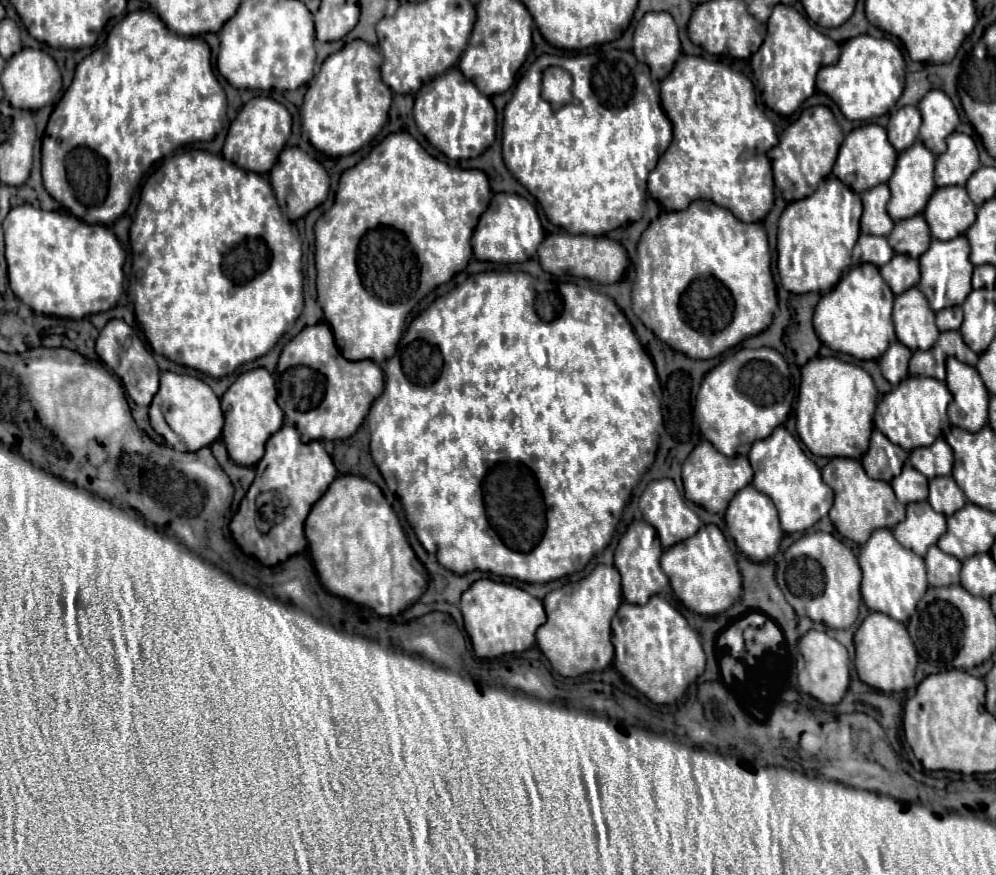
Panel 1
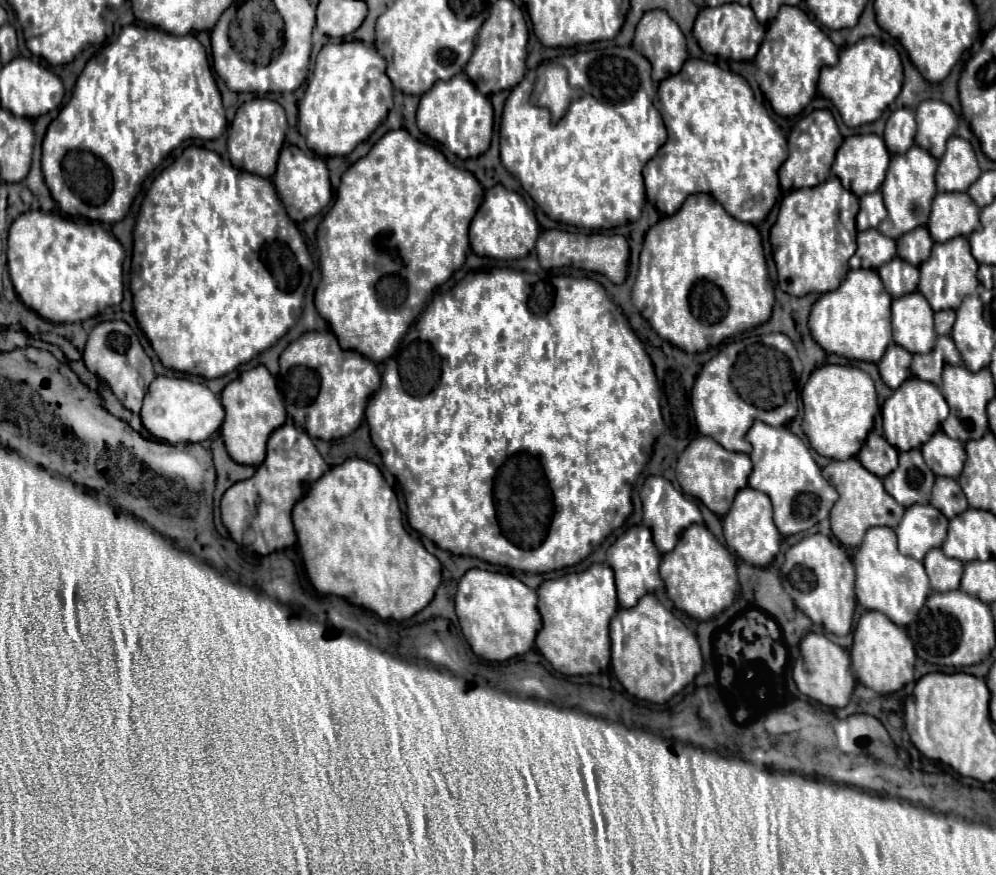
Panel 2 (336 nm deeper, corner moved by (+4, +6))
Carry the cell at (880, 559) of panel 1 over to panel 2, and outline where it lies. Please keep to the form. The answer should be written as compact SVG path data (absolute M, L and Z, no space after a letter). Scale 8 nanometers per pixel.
M875 527L865 533L863 543L859 545L855 557L853 557L857 581L857 601L865 609L879 611L887 615L895 625L909 625L915 619L915 613L923 607L923 601L929 595L929 577L925 573L925 567L921 561L913 557L905 557L897 549L897 537L895 531L889 527Z

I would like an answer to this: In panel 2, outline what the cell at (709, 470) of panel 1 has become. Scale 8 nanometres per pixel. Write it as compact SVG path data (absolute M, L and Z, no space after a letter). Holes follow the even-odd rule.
M697 437L689 443L689 447L681 453L681 457L677 461L677 481L687 495L701 499L707 509L711 509L715 515L721 517L731 507L735 493L739 489L747 487L747 477L749 477L751 469L753 469L753 465L751 465L749 455L731 453L731 451L723 449L711 437ZM727 497L729 497L729 507L727 507Z

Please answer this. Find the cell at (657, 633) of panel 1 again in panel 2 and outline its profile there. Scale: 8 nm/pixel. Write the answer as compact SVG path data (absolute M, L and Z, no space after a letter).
M651 593L641 597L635 607L617 611L609 625L609 637L613 673L637 699L665 703L689 685L703 667L697 637Z

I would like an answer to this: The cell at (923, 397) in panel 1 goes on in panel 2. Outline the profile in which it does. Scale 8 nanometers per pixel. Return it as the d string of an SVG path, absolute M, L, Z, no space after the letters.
M909 377L881 407L883 435L899 451L921 447L941 427L947 413L949 407L937 385L931 385L929 381L919 381L919 377Z

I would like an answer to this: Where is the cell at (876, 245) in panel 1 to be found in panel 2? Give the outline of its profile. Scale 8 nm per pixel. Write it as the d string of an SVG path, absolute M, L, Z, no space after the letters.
M867 229L857 233L857 255L861 257L861 267L877 269L879 265L891 261L895 253L895 241L877 229Z

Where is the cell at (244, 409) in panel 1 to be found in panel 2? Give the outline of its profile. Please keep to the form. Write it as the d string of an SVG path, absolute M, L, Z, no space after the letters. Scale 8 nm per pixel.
M257 365L245 373L241 373L235 381L231 381L221 393L221 405L225 409L225 421L221 425L221 437L225 441L227 453L235 463L241 465L261 465L265 459L265 445L277 427L285 423L283 401L277 391L277 383L265 365Z

